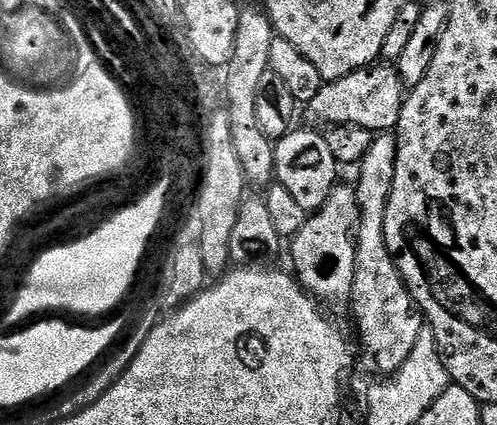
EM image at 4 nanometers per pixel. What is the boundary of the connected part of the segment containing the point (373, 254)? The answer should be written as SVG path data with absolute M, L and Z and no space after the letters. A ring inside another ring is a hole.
M373 135L370 150L366 150L366 158L362 158L358 165L360 177L354 180L360 225L356 227L356 269L350 316L356 319L356 332L369 362L380 374L391 374L400 369L402 362L410 358L410 350L414 350L414 342L418 342L418 334L426 326L412 295L404 286L390 250L384 245L384 215L394 182L394 165L395 135Z

